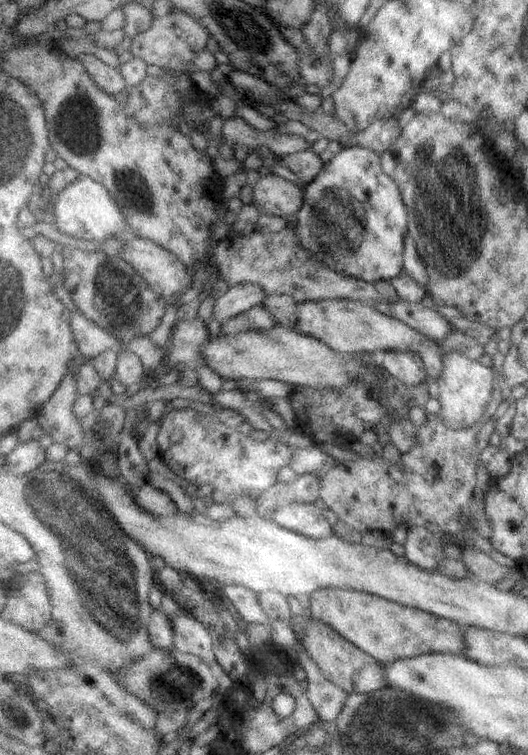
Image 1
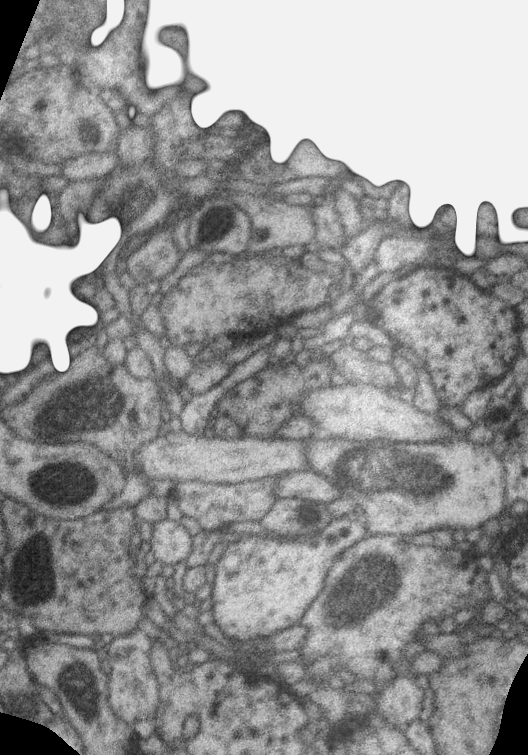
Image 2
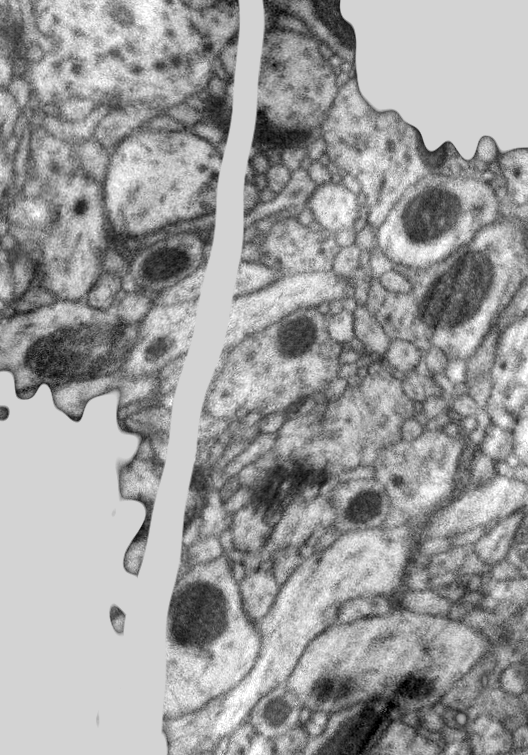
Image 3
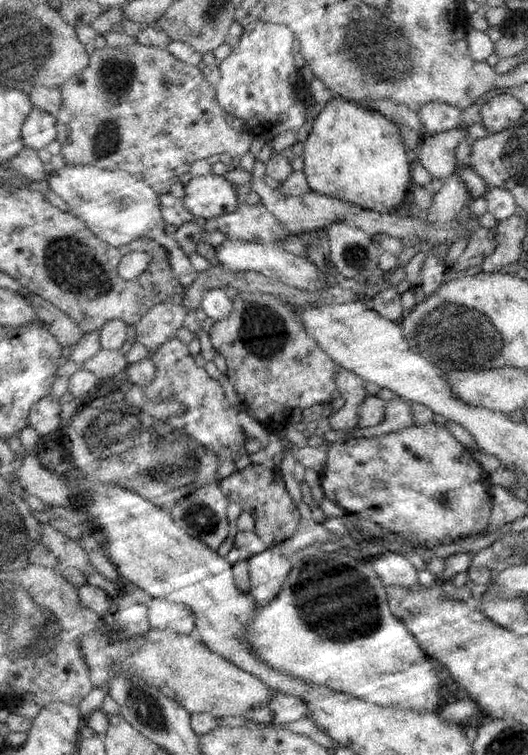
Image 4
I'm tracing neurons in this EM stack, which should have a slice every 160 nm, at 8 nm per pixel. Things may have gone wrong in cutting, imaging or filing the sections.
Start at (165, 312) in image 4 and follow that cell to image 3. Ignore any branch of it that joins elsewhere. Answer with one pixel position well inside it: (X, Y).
(402, 355)

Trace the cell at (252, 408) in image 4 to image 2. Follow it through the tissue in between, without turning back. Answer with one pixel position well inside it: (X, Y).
(259, 406)

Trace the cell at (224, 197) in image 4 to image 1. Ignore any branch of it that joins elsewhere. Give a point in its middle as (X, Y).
(276, 197)

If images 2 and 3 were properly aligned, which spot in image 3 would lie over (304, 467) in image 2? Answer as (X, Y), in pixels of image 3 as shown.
(178, 315)

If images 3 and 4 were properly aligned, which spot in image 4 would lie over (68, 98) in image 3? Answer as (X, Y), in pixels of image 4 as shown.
(436, 103)

